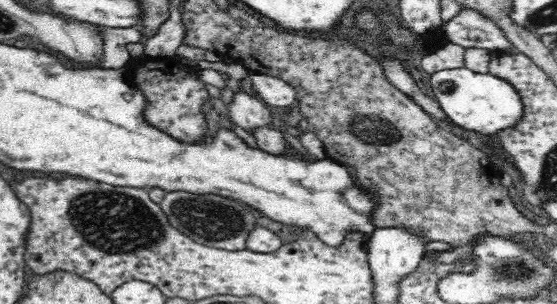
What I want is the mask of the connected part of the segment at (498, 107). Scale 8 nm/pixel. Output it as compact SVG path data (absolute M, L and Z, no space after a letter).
M461 67L445 69L431 75L431 87L445 117L467 133L501 137L501 133L511 133L525 121L525 103L517 85L505 77L499 77L497 73L473 73Z

